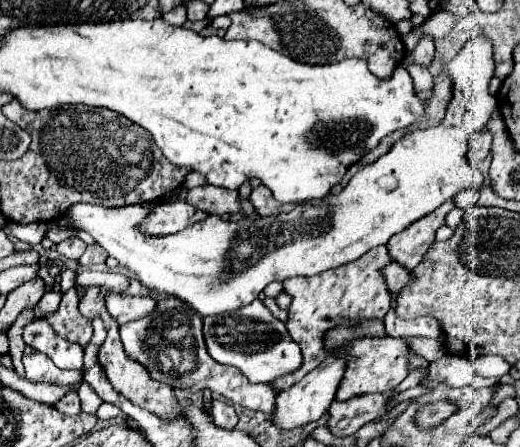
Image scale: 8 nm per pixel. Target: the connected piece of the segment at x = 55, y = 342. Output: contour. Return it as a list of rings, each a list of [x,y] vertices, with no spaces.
[[[32,319],[24,327],[22,337],[24,337],[26,345],[48,355],[56,367],[84,371],[84,365],[82,365],[84,349],[76,343],[70,343],[70,341],[58,337],[46,319]]]

